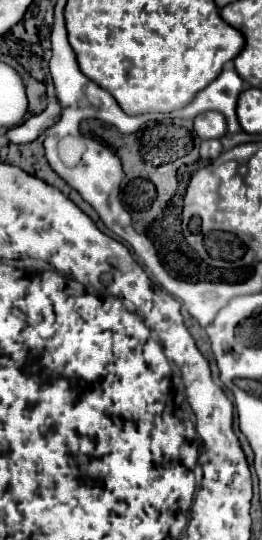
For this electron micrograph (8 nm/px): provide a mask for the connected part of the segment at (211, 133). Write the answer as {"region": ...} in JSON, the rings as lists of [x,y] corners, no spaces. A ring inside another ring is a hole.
{"region":[[[204,112],[200,116],[194,118],[194,132],[202,138],[220,138],[222,134],[226,134],[226,122],[222,114],[216,112]]]}

